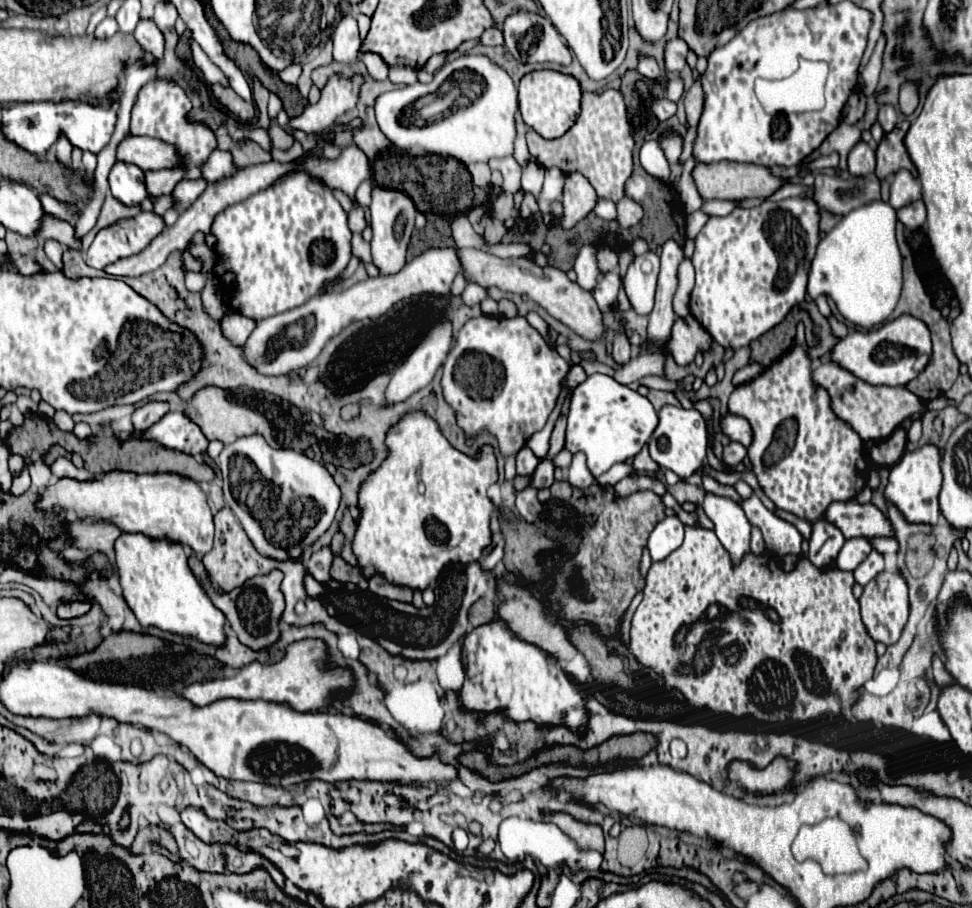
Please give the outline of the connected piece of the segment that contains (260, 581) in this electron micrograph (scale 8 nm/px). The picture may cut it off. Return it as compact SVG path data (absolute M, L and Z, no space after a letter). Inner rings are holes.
M190 556L188 566L190 566L192 574L198 578L198 582L202 584L202 588L206 590L206 594L210 596L210 600L214 602L214 606L222 610L222 614L230 622L230 628L236 632L236 636L242 644L246 644L252 650L262 650L278 640L278 636L280 636L278 620L280 620L282 610L284 610L284 596L280 592L280 580L282 580L280 570L272 570L270 574L252 578L250 586L240 586L240 588L234 588L232 592L220 592L218 588L212 586L208 572L206 572L200 558Z

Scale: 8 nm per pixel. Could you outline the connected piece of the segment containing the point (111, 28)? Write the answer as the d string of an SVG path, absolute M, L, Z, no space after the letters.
M108 16L108 18L104 18L104 20L96 26L96 30L94 30L94 38L98 38L98 40L108 40L108 38L112 38L112 36L116 34L116 30L118 30L116 20Z

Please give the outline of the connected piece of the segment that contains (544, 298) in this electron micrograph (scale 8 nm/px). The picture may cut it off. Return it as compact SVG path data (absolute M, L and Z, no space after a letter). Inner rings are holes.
M458 248L458 256L462 262L462 270L470 282L476 282L484 288L498 286L504 292L514 292L514 294L526 294L534 302L538 302L542 308L548 310L550 316L558 318L566 326L570 326L578 336L586 340L596 340L602 336L602 314L600 308L596 306L596 300L592 292L582 290L576 282L570 282L568 276L562 270L556 270L552 266L538 266L536 262L528 258L498 258L488 252L476 250L476 248Z

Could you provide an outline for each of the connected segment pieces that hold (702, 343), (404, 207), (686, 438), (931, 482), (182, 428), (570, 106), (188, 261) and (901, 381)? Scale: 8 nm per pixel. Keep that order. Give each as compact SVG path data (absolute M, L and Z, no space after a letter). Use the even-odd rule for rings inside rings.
M688 316L688 324L682 318L674 322L672 338L666 348L668 352L672 352L672 358L678 366L686 366L694 360L698 350L706 350L710 344L712 338L708 336L708 332L704 332L704 328L700 328L700 324L696 324L696 320Z
M382 186L372 188L372 204L370 204L370 224L374 230L372 236L372 262L380 268L380 274L396 274L406 264L406 248L414 230L416 206L412 198L400 190L388 190Z
M664 406L658 412L658 426L650 438L650 456L656 460L658 466L676 472L680 478L692 476L706 458L708 448L708 434L706 422L698 410L686 410L682 406Z
M924 444L918 450L906 452L892 468L888 476L888 486L884 490L884 496L888 502L896 504L904 518L908 522L924 522L924 524L936 524L940 516L938 508L938 494L942 488L942 470L940 470L942 454L938 446Z
M168 412L160 422L144 432L144 438L156 440L166 448L174 448L192 456L204 454L208 448L200 426L194 424L184 412Z
M538 70L526 74L520 80L518 100L520 100L520 114L530 128L534 128L544 138L558 138L576 122L580 114L582 88L574 76L556 70Z
M186 246L186 250L182 252L182 262L184 262L184 266L186 266L188 270L192 270L192 272L202 272L202 262L190 254L190 246Z
M900 316L870 332L860 332L860 330L850 332L846 338L842 338L834 346L832 360L870 384L906 386L910 380L914 380L924 370L922 366L916 370L918 354L920 354L920 362L924 362L924 368L926 368L932 356L930 330L922 320L914 316Z

